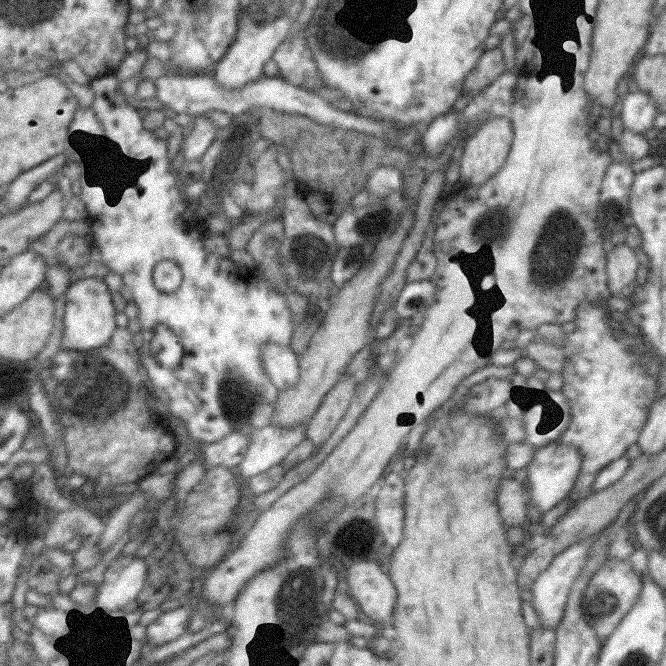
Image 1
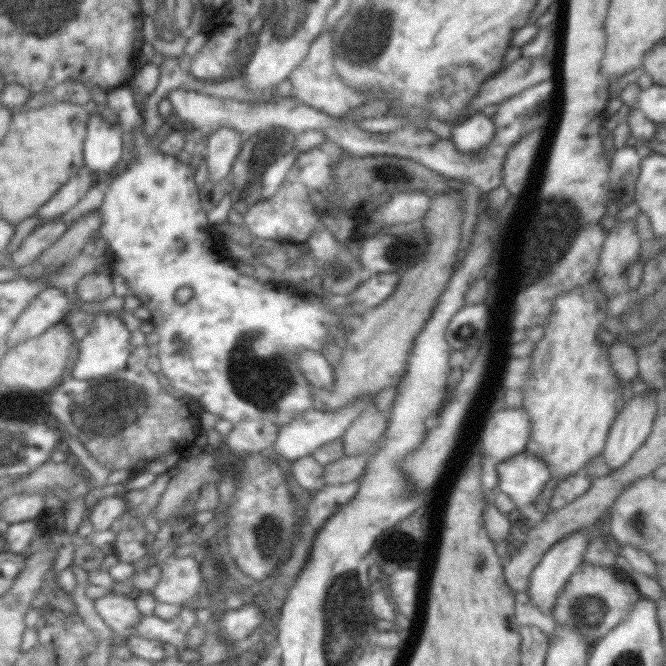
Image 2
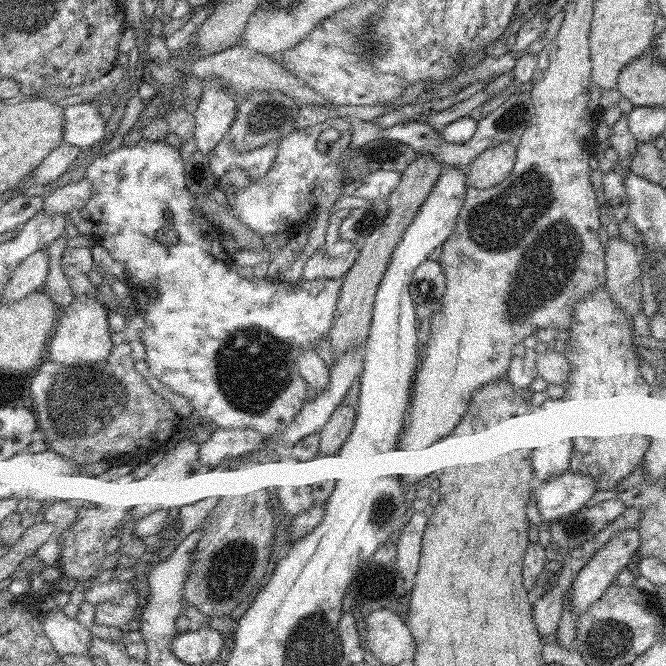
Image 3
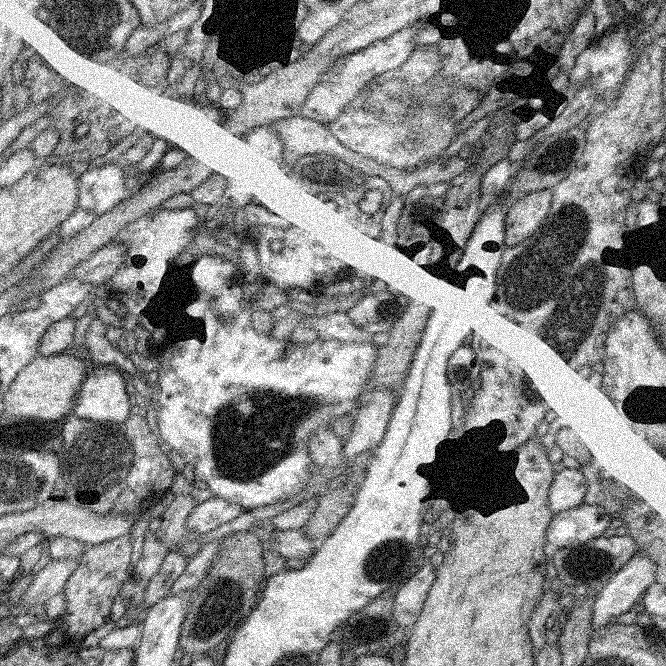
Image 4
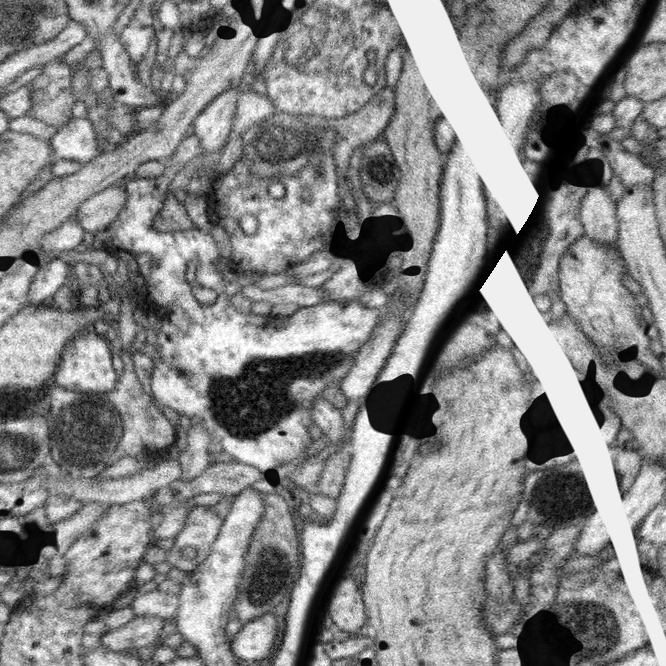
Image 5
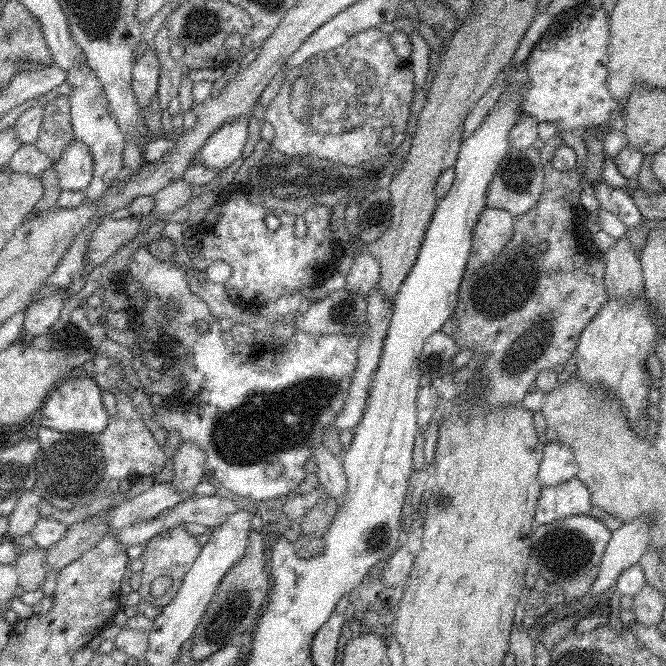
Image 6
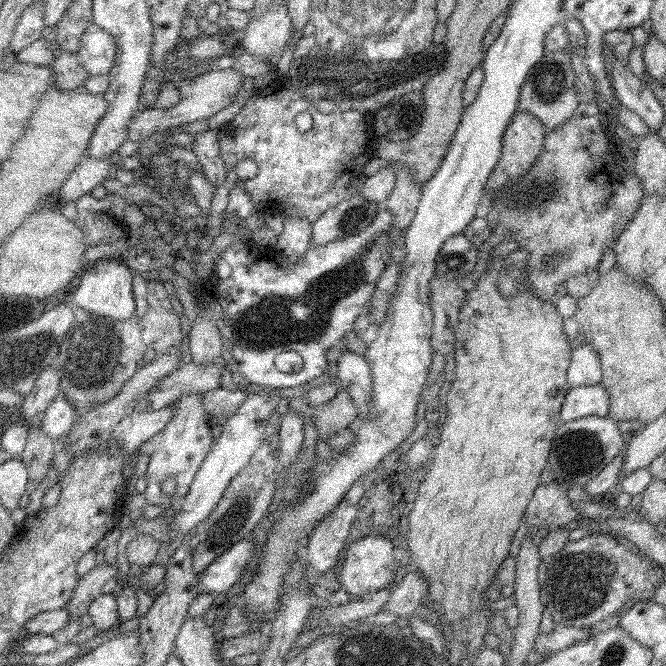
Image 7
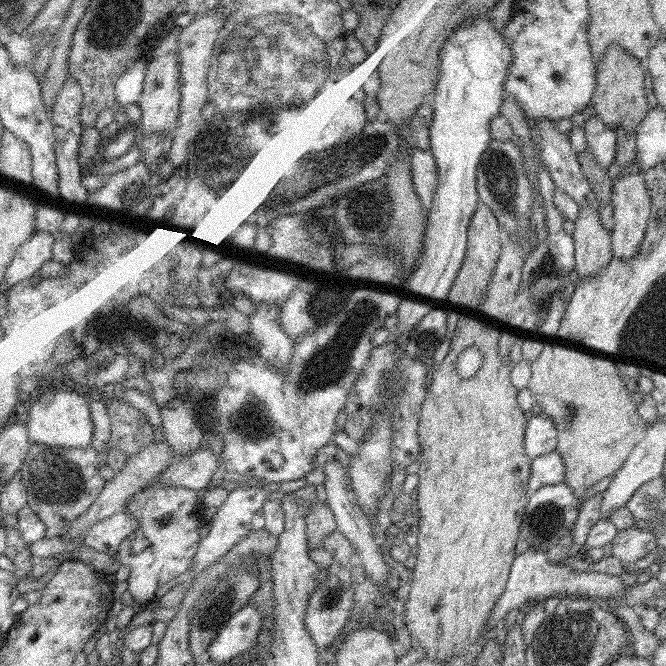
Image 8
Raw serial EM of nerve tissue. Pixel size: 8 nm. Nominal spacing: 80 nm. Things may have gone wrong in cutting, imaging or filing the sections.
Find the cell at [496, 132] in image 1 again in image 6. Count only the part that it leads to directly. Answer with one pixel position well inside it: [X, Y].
[495, 227]

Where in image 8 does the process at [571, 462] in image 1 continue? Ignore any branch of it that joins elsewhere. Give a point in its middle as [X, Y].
[547, 469]

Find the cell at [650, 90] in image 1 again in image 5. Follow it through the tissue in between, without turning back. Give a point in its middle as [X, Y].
[655, 72]

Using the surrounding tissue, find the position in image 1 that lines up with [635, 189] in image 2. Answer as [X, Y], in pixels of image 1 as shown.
[626, 205]

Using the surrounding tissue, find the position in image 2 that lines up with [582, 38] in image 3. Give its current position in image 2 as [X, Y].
[592, 17]

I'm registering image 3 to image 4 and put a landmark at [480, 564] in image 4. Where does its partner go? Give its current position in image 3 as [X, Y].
[471, 520]

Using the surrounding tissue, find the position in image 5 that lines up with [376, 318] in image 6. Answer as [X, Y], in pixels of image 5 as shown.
[408, 286]

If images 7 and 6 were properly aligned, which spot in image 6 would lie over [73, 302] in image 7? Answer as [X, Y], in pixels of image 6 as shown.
[41, 429]

